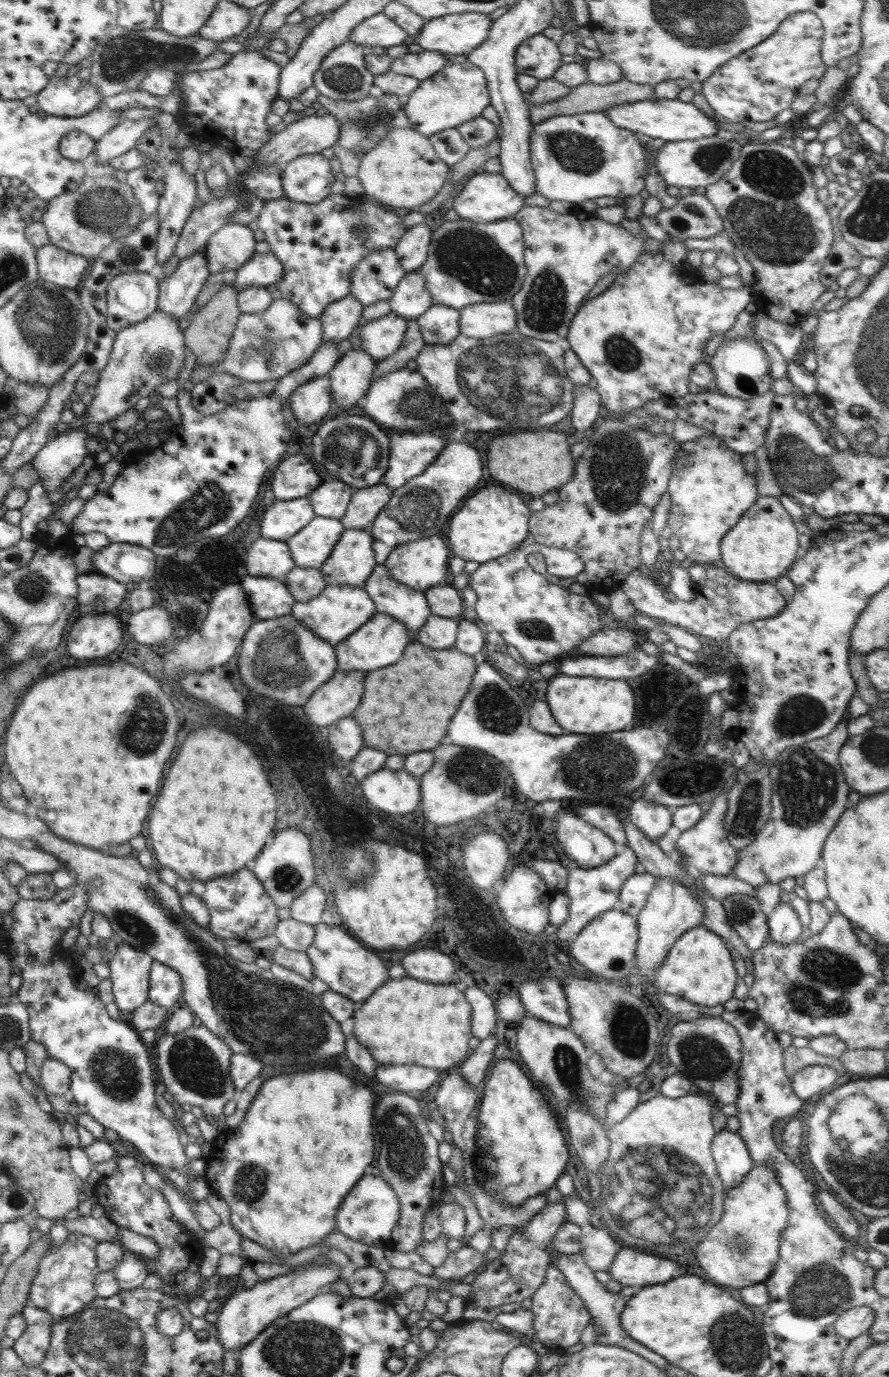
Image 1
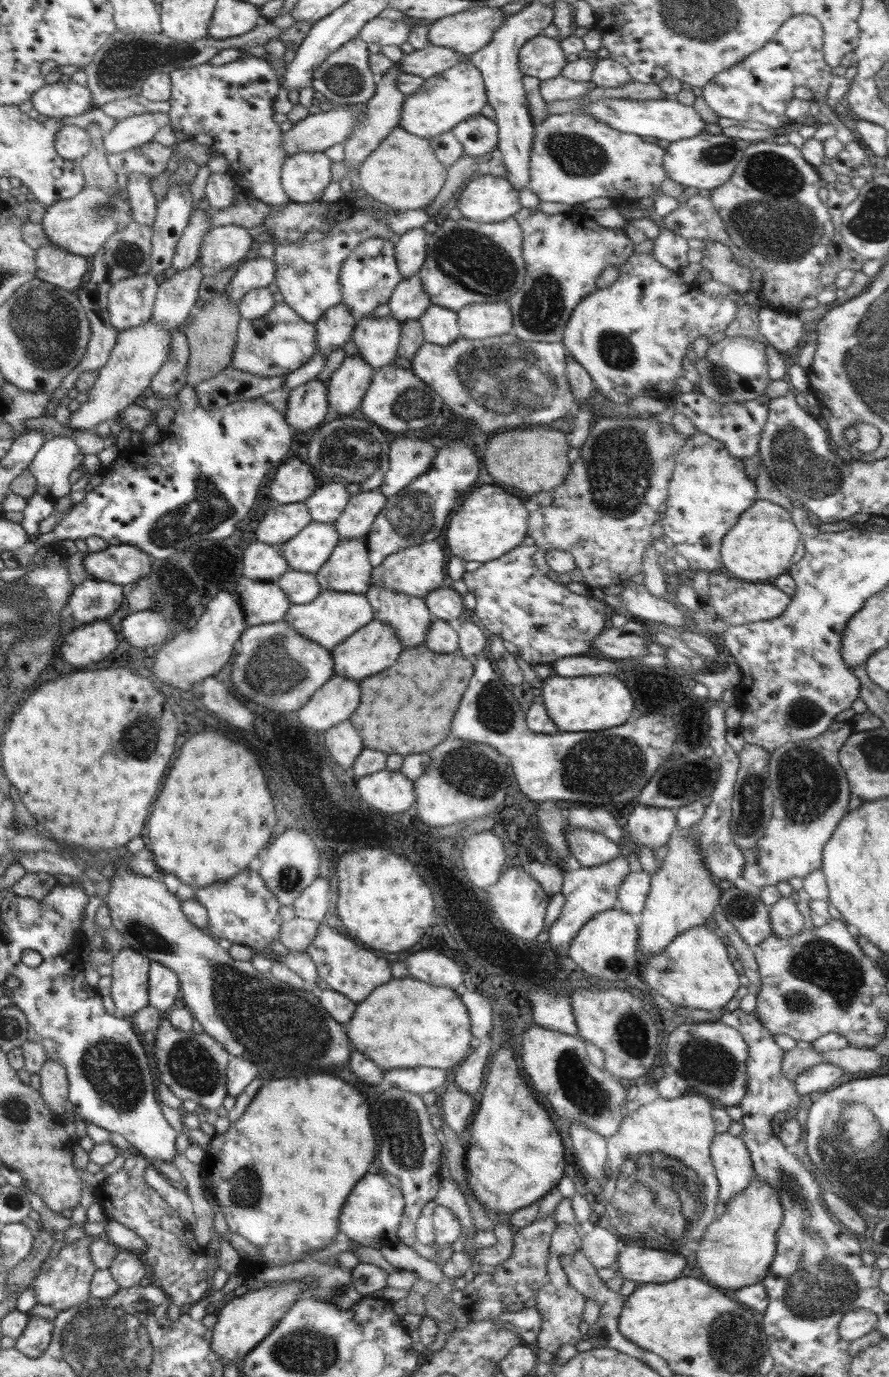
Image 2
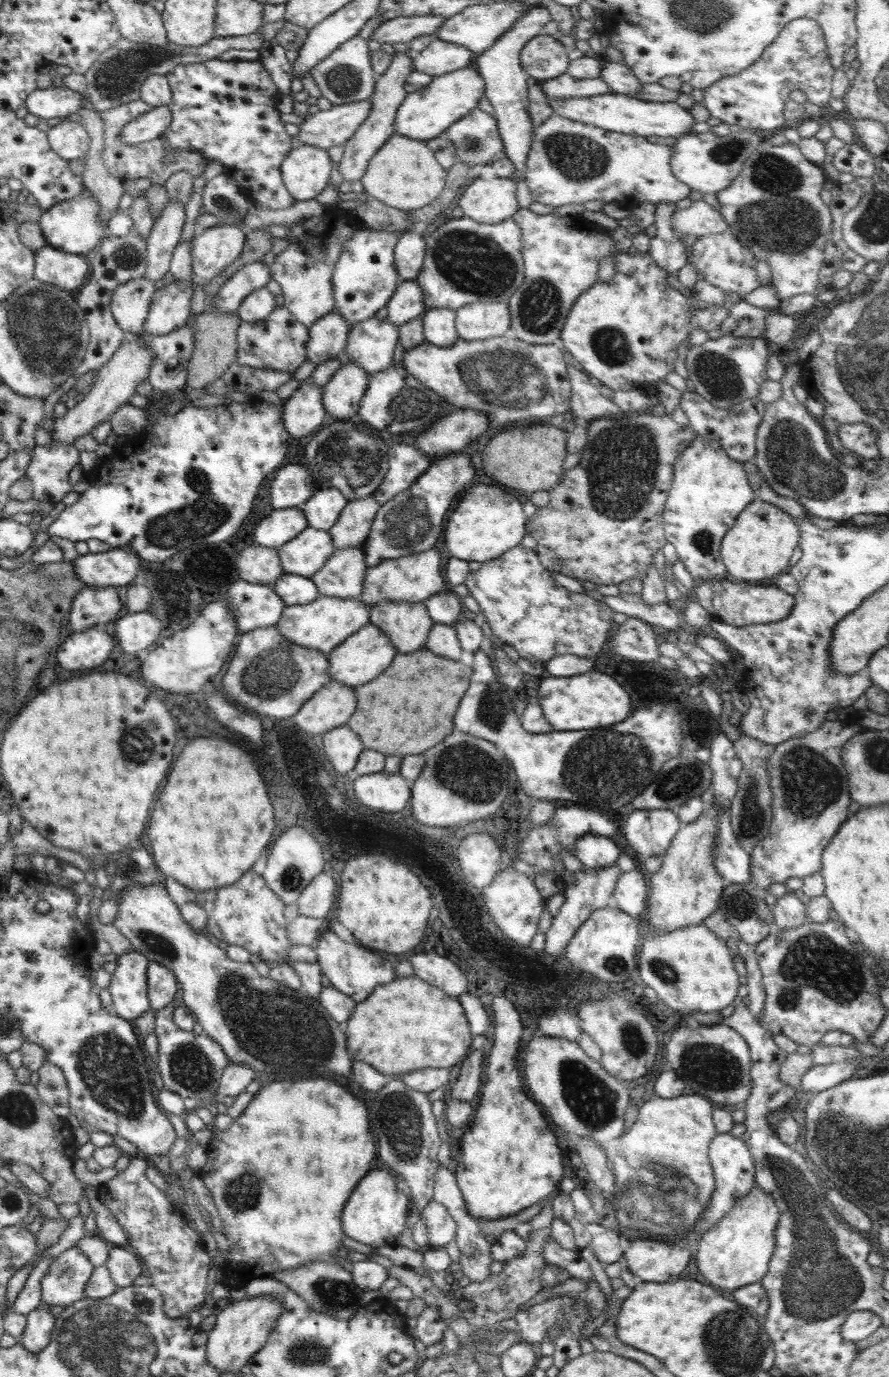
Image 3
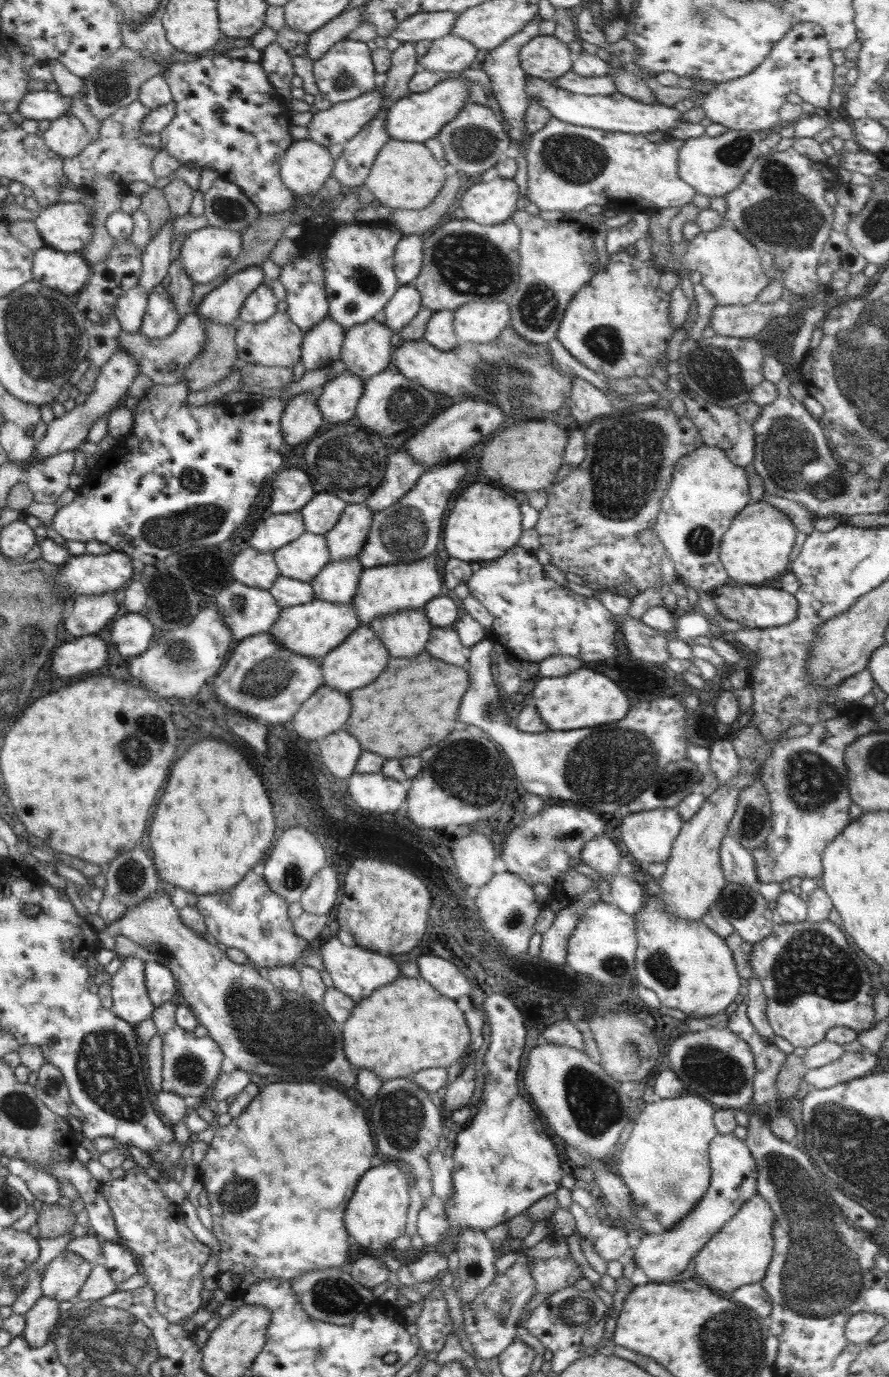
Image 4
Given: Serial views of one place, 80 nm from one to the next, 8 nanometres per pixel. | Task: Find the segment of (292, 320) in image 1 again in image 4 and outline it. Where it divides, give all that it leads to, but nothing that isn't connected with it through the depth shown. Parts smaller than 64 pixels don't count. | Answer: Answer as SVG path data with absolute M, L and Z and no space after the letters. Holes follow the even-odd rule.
M276 311L264 322L239 322L235 336L239 362L262 366L286 366L294 368L301 360L301 346L305 333L296 326L288 313Z

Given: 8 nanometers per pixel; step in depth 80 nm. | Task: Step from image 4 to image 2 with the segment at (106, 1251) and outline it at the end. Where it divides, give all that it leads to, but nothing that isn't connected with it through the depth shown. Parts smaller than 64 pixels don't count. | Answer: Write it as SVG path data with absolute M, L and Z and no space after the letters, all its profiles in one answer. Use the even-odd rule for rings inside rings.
M126 1250L119 1251L108 1269L120 1287L139 1286L140 1280L148 1274L144 1258Z

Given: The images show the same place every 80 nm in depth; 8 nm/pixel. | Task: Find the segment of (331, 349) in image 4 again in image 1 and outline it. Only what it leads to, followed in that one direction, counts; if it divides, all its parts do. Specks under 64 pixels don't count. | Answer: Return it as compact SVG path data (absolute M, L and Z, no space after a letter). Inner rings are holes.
M348 295L339 301L328 303L318 320L322 323L323 342L340 343L346 340L354 328L362 322L363 306Z

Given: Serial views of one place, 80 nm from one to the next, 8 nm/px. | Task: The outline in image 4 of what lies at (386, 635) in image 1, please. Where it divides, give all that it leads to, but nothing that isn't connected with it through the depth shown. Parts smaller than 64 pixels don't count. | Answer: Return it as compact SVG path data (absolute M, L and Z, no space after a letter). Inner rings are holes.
M360 625L336 648L321 658L324 685L349 694L356 688L362 688L370 682L374 682L378 678L378 674L384 670L388 658L390 658L390 653L376 633L369 626Z

